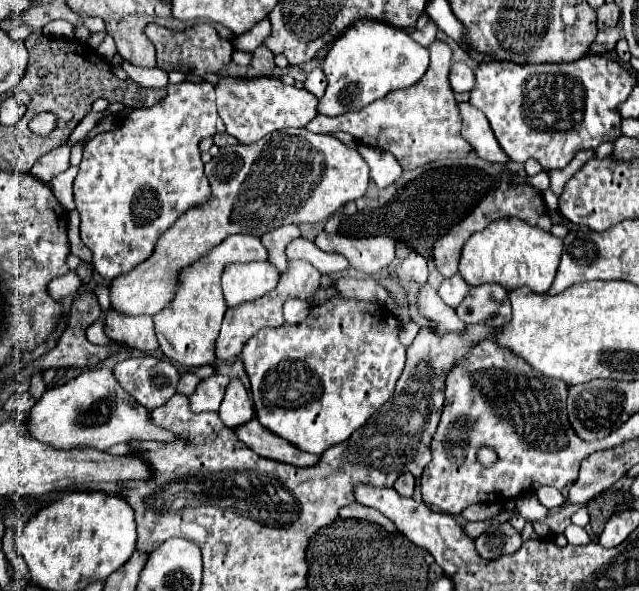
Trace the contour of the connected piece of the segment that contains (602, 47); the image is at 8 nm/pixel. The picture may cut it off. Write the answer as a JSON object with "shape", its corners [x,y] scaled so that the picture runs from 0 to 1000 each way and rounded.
{"shape":[[[947,47],[947,51],[937,51],[934,64],[928,68],[925,74],[925,85],[922,91],[950,91],[950,88],[959,88],[966,68],[972,64],[972,54],[969,47]]]}

